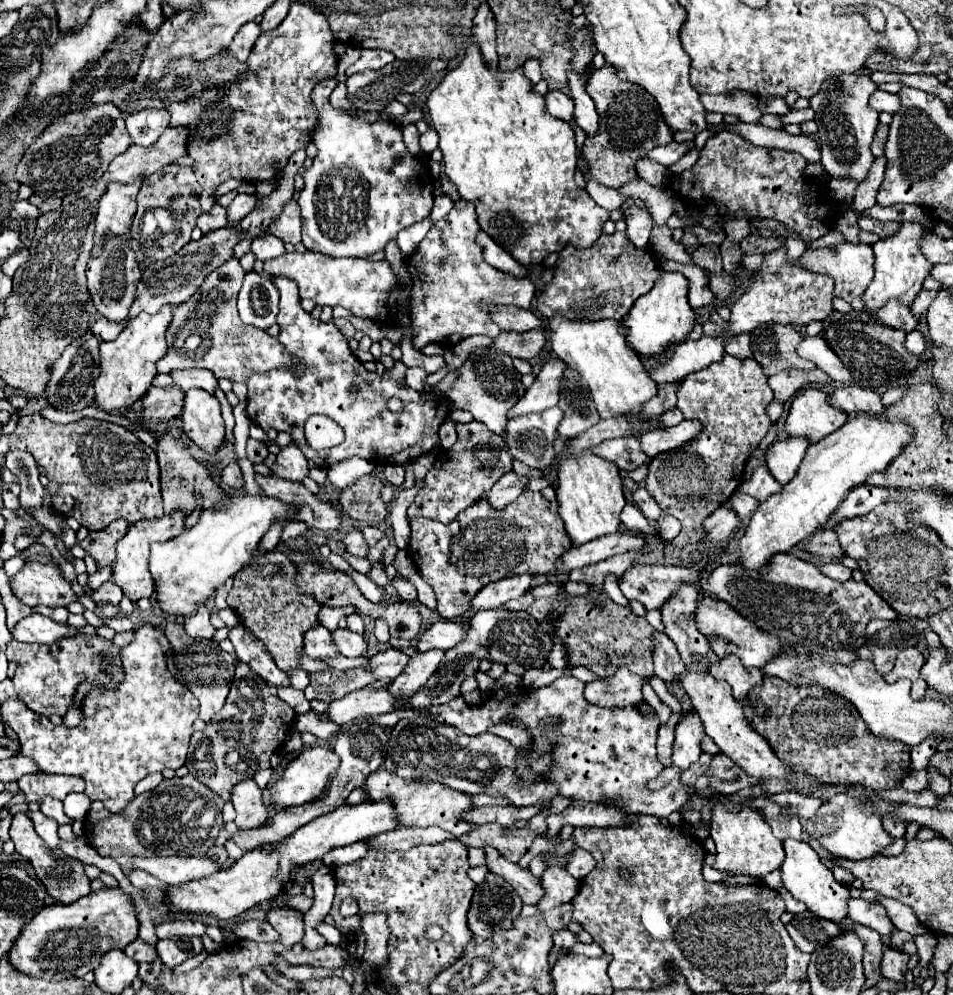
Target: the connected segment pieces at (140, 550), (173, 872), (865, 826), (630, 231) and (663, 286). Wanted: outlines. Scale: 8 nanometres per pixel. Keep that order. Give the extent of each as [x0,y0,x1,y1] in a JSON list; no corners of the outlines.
[[112,509,186,601],[132,857,220,885],[816,795,892,861],[626,207,652,249],[622,271,694,355]]

